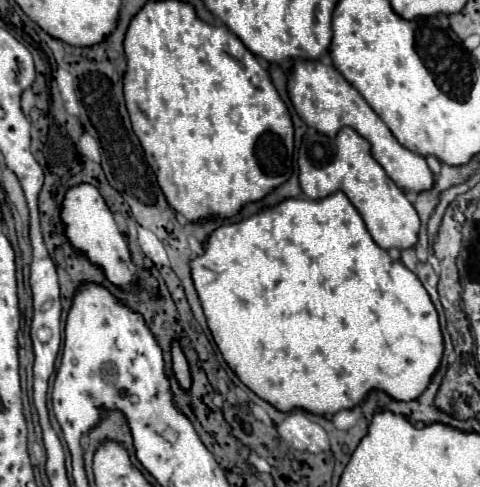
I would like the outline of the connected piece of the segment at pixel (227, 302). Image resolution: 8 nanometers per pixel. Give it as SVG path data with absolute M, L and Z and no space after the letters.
M334 192L322 200L286 198L276 206L262 208L260 212L256 212L250 218L244 218L242 222L226 224L212 230L212 234L206 240L204 254L196 256L190 262L190 270L204 316L208 320L208 328L226 364L256 396L270 402L276 410L288 412L292 408L302 408L312 414L328 414L328 412L334 414L338 410L356 406L372 388L382 388L388 396L408 402L424 392L424 386L428 386L428 378L432 378L432 374L440 364L444 342L438 326L438 314L426 288L422 286L422 282L414 272L410 272L400 260L392 260L388 252L372 240L372 236L364 226L364 220L360 218L360 214L350 204L344 192Z

